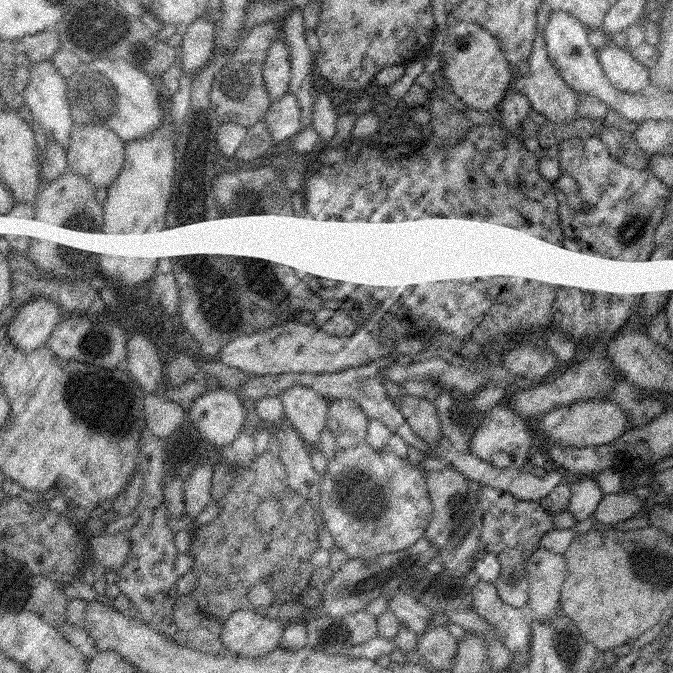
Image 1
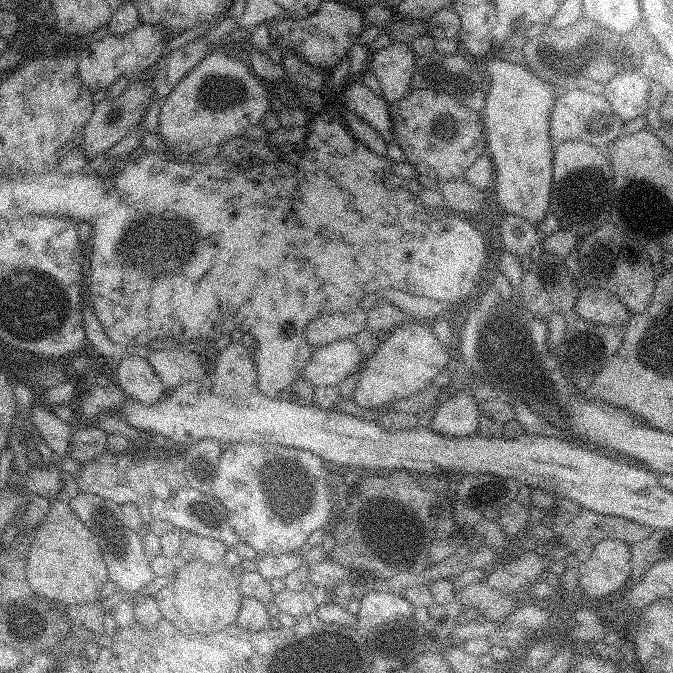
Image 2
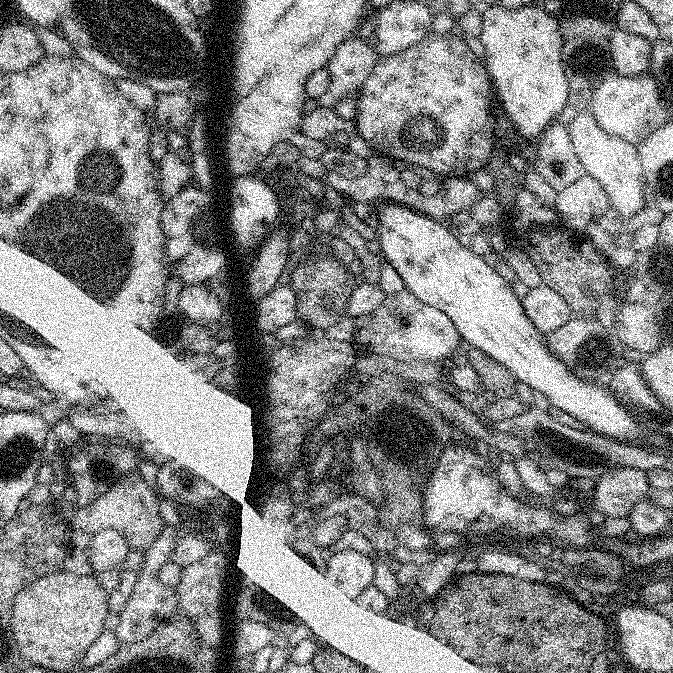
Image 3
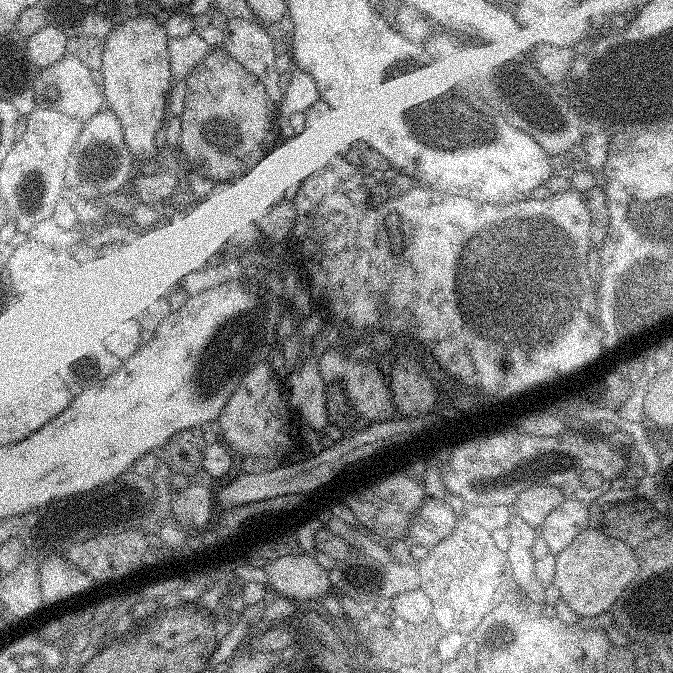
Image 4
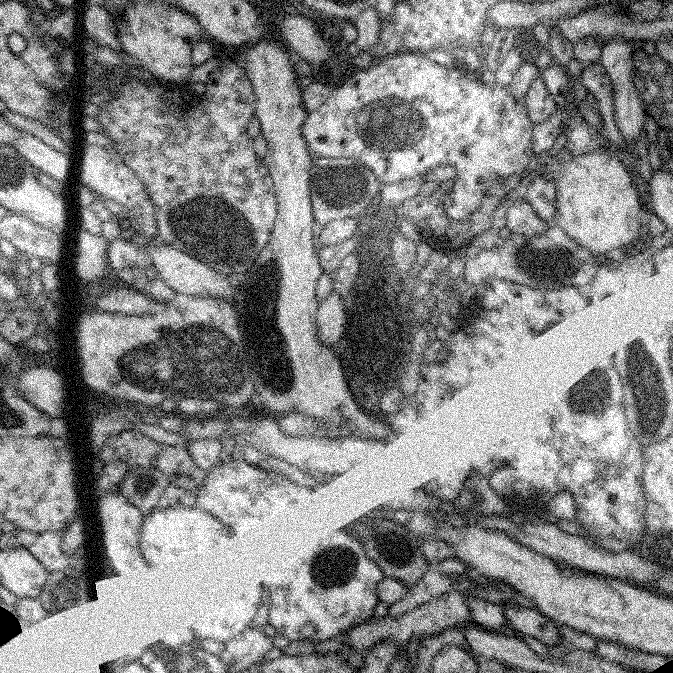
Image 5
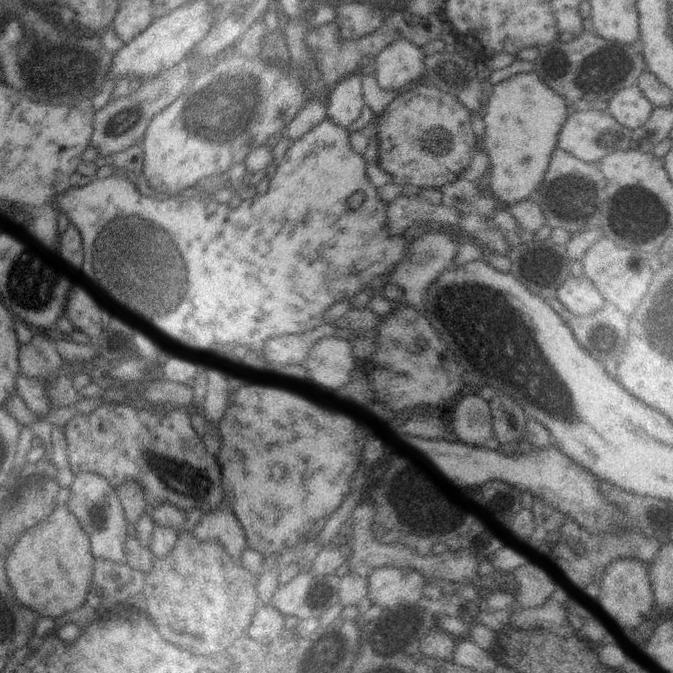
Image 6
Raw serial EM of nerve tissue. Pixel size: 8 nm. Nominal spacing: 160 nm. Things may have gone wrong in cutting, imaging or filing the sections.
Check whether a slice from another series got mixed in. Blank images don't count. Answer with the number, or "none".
5

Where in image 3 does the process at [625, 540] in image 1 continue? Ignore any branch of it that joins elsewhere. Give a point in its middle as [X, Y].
[58, 618]

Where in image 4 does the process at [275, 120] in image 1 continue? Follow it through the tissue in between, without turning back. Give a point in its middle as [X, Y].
[299, 91]

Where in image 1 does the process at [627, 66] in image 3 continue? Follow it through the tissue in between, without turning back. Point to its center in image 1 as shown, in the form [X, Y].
[46, 95]

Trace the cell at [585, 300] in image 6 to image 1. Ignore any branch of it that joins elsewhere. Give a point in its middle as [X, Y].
[30, 326]

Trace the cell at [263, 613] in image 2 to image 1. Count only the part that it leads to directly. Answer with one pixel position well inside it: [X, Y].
[436, 646]

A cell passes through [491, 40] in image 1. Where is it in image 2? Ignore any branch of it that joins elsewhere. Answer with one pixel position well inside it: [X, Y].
[220, 100]

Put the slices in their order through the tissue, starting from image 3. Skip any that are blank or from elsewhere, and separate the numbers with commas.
3, 4, 6, 2, 1

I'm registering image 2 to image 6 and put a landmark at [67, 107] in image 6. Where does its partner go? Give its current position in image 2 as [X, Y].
[70, 94]

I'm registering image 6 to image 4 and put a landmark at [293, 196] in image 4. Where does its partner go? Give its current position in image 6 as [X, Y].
[365, 193]

